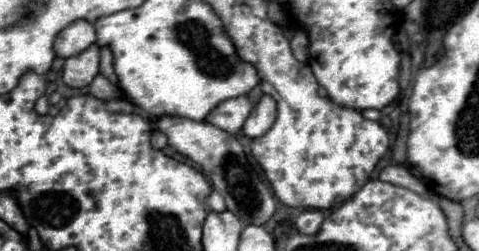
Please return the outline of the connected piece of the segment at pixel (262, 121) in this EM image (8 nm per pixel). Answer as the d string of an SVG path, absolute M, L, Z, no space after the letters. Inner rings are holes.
M263 95L259 99L259 103L253 107L251 115L247 117L245 125L243 125L243 133L249 139L261 137L263 133L267 133L267 129L271 129L273 121L277 117L277 103L271 95Z

